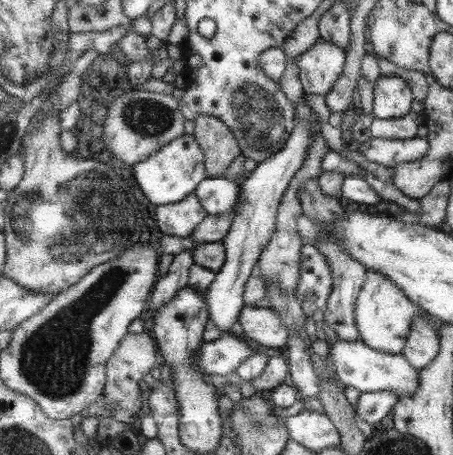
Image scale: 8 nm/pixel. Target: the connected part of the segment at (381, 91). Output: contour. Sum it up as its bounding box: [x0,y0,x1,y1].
[372,76,413,119]

